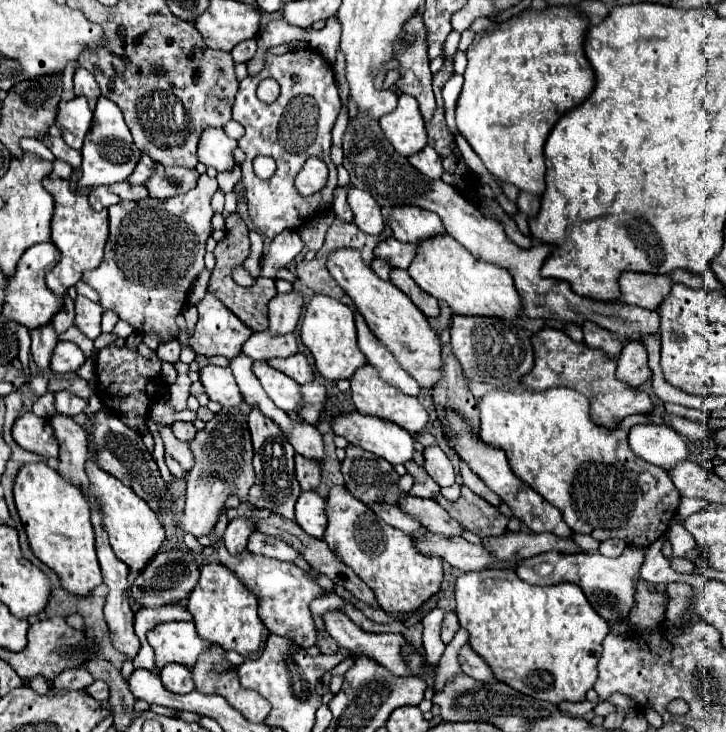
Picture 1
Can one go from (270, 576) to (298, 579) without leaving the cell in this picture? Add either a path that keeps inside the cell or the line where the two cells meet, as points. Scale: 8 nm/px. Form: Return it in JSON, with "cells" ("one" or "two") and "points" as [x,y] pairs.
{"cells":"one","points":[[298,580]]}

